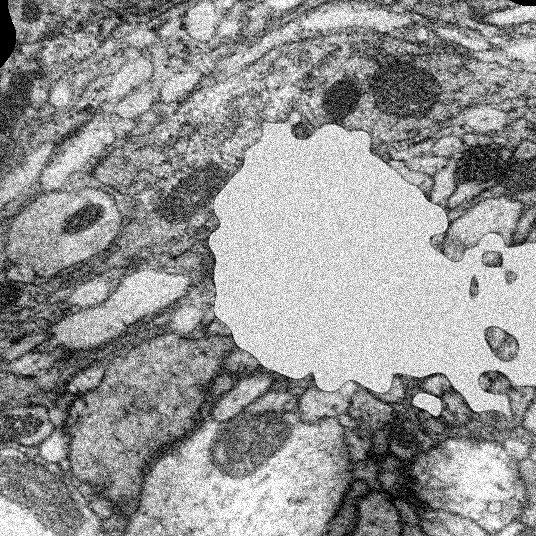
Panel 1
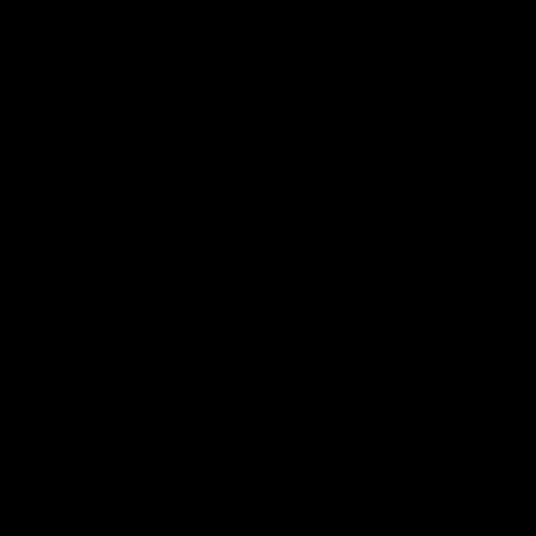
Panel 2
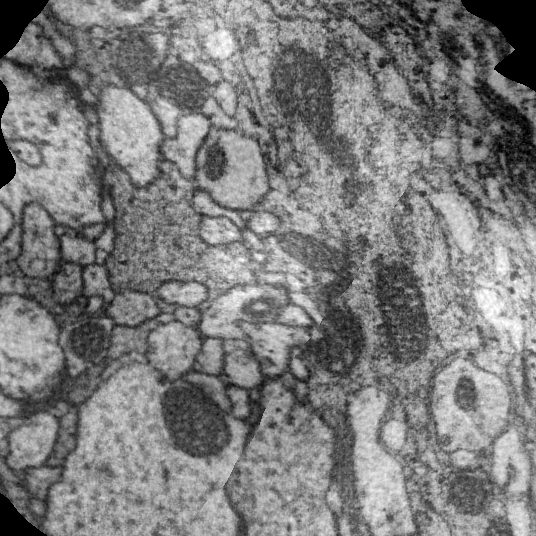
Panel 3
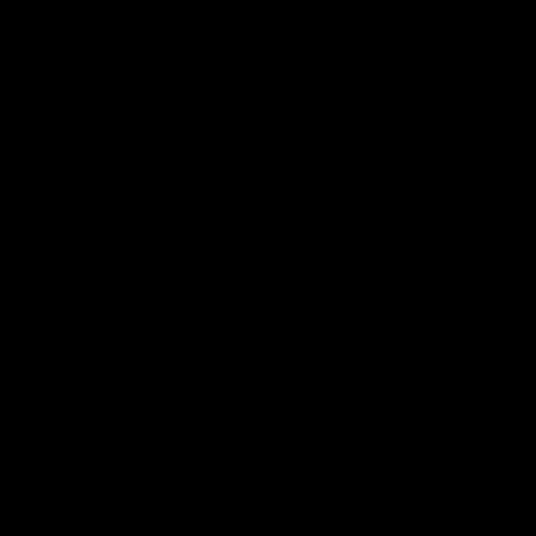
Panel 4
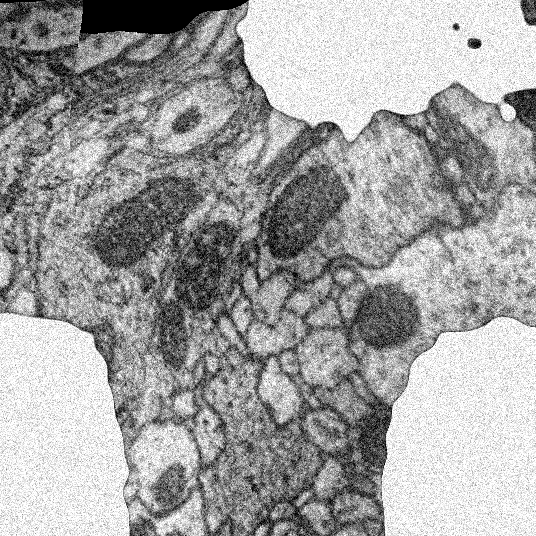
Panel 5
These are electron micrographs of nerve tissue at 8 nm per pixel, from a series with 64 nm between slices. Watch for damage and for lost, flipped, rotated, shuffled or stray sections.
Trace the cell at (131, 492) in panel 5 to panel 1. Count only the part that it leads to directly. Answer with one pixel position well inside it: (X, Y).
(447, 145)

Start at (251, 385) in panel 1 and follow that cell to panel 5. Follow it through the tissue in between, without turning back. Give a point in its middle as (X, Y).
(346, 274)

